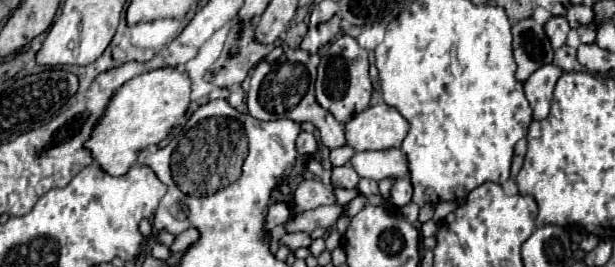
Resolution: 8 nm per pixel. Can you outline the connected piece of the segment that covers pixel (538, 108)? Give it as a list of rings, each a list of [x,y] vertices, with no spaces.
[[[545,65],[537,69],[529,81],[525,81],[525,95],[533,109],[533,119],[545,119],[549,115],[549,105],[553,99],[553,87],[561,77],[561,69],[557,65]]]

